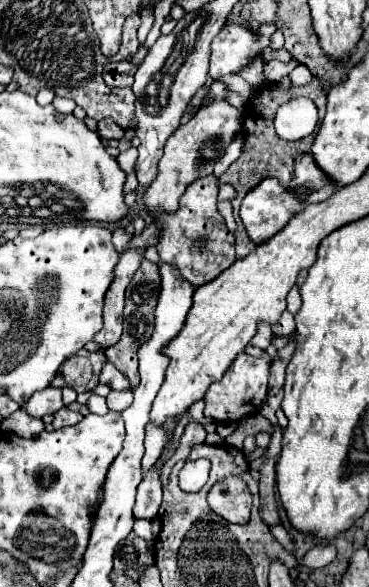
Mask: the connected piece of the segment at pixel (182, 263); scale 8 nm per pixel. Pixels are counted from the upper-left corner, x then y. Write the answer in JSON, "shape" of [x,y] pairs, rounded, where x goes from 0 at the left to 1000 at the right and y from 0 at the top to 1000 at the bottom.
{"shape":[[[553,300],[509,317],[499,337],[488,341],[488,358],[444,371],[444,392],[428,412],[428,433],[439,446],[472,450],[499,477],[526,491],[580,477],[596,463],[623,457],[640,446],[634,405],[618,395],[607,371],[585,358],[591,337],[591,307],[580,300]]]}

